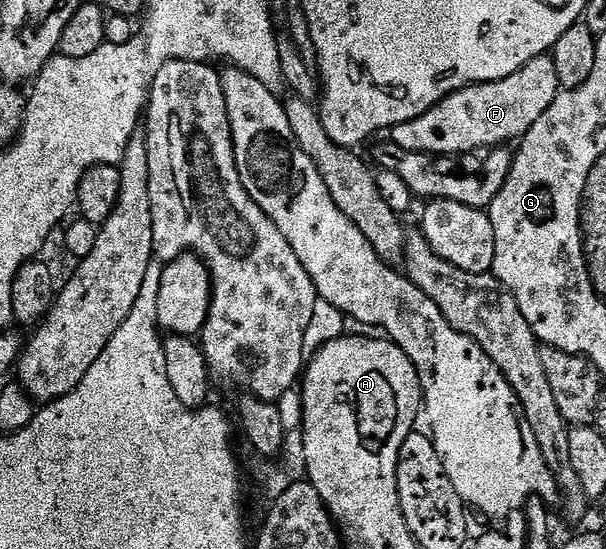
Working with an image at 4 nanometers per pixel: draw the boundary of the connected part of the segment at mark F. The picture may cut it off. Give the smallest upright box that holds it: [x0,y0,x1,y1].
[390,54,562,156]

